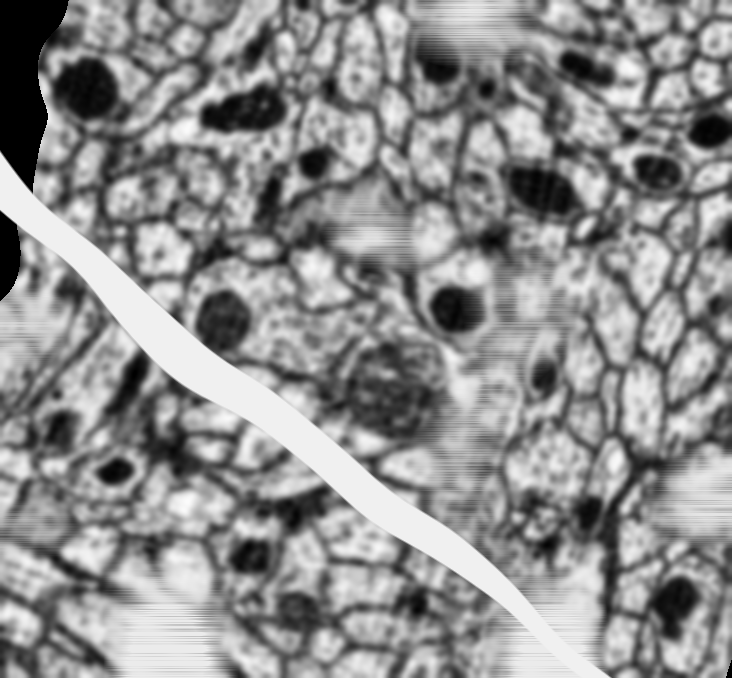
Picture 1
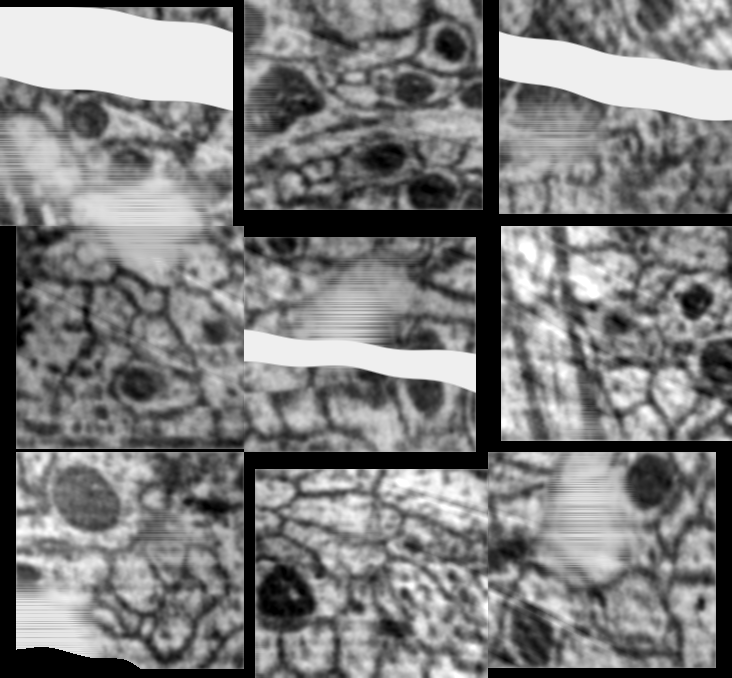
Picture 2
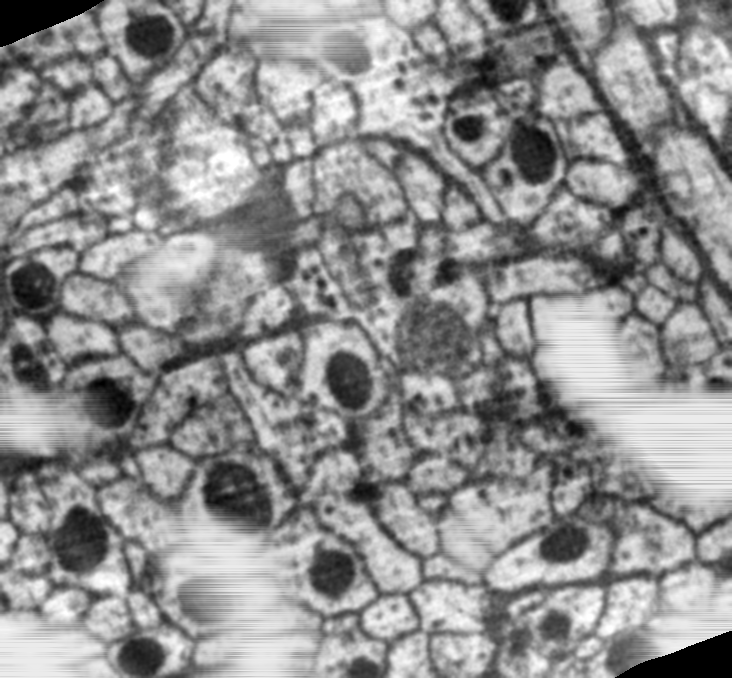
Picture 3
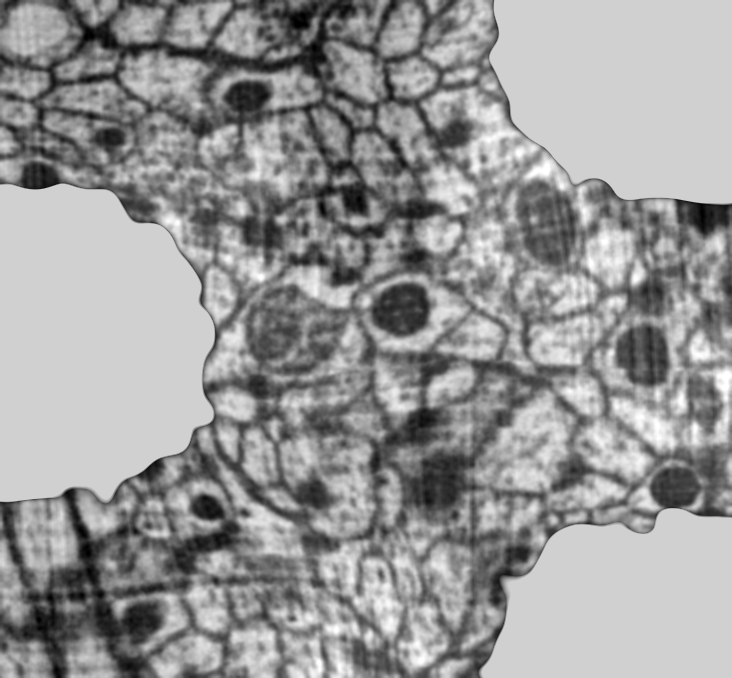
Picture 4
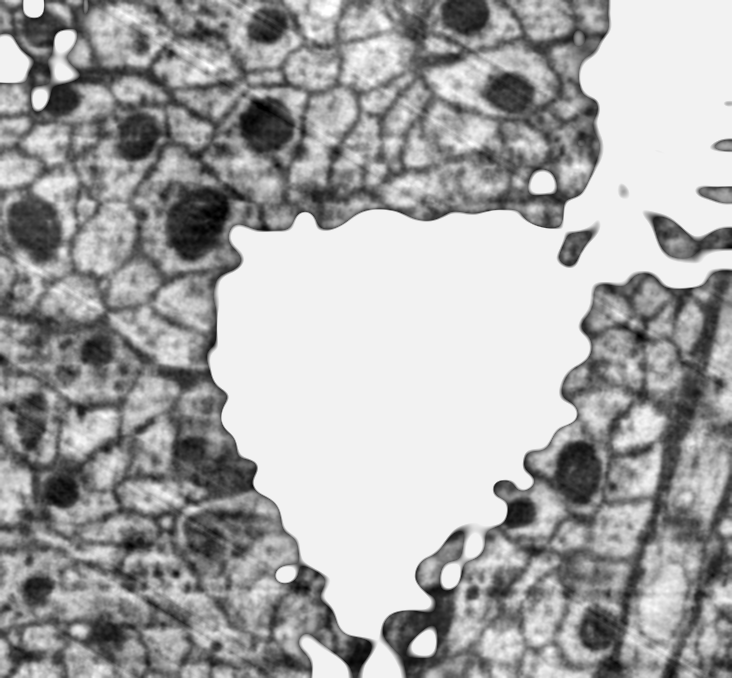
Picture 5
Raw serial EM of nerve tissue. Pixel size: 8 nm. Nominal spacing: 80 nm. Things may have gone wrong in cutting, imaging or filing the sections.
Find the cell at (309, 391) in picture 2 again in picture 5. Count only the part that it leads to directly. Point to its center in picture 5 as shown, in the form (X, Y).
(153, 394)

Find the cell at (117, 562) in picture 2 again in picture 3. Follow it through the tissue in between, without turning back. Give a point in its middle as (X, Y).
(284, 86)

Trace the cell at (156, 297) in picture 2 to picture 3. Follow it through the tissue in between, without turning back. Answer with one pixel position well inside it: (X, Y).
(439, 566)

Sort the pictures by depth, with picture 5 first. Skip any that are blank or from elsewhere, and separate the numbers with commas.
5, 3, 4, 1, 2

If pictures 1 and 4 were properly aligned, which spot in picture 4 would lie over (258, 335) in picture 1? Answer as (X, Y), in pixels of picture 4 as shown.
(302, 453)

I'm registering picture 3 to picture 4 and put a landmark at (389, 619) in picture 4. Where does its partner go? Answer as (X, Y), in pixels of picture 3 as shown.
(275, 86)

